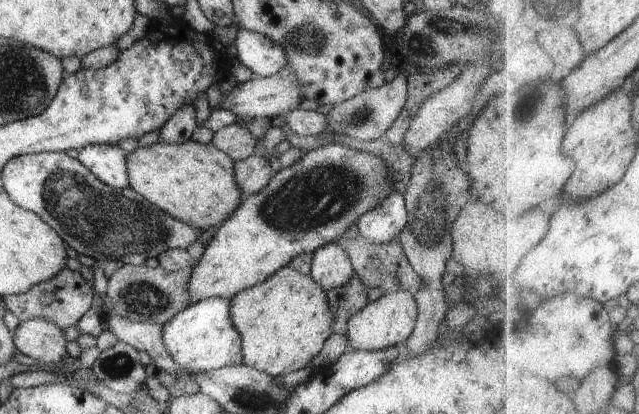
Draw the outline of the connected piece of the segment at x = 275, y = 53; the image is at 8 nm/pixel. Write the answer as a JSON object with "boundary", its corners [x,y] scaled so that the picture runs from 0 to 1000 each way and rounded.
{"boundary":[[[372,70],[365,109],[374,126],[376,155],[393,169],[396,184],[421,186],[449,159],[449,130],[443,130],[440,109],[405,77]]]}

